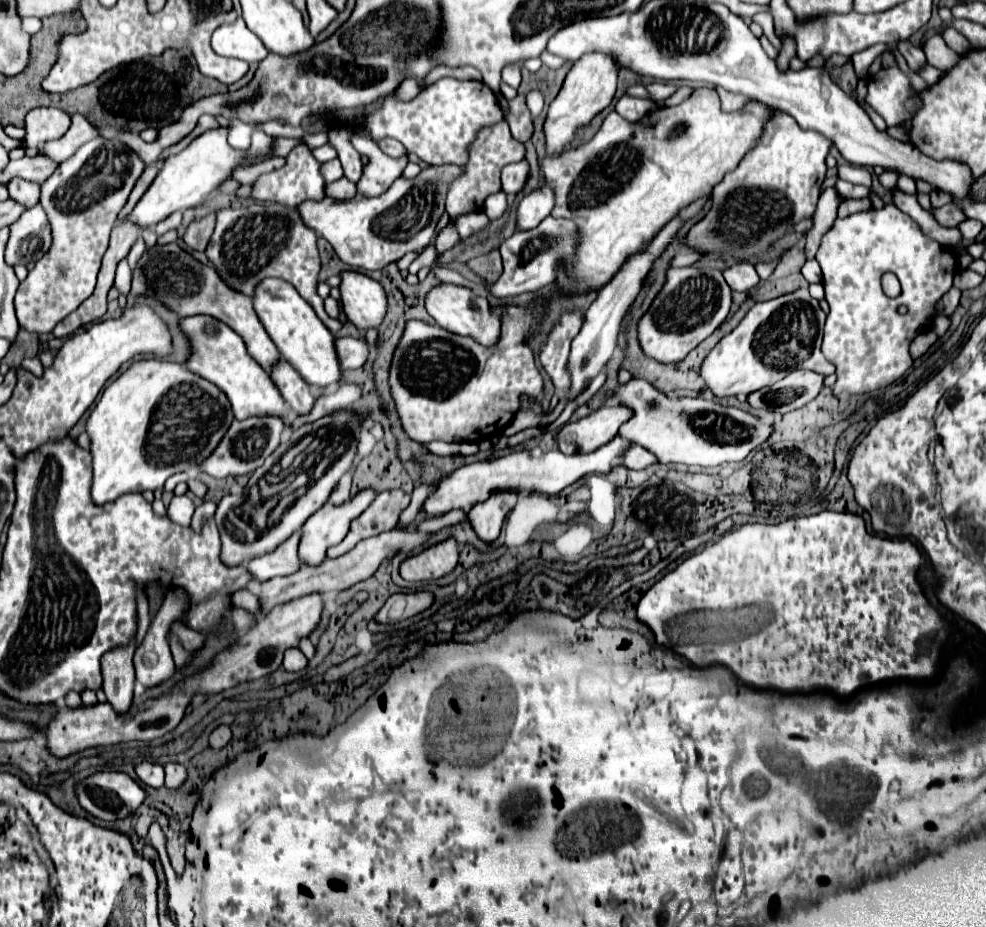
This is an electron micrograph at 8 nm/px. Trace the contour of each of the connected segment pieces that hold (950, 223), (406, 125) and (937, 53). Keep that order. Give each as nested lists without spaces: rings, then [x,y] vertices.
[[[946,204],[946,206],[942,206],[942,208],[934,208],[932,214],[934,214],[934,218],[936,218],[942,226],[946,226],[946,228],[958,228],[958,224],[968,218],[968,216],[964,214],[964,210],[962,210],[960,206],[956,206],[956,204]]]
[[[440,78],[430,88],[422,90],[414,100],[402,102],[394,94],[386,96],[384,102],[368,114],[362,114],[354,122],[334,118],[328,114],[326,126],[352,126],[362,128],[378,144],[384,138],[396,138],[406,146],[410,154],[416,154],[430,166],[468,164],[468,150],[482,128],[494,126],[504,120],[502,108],[496,94],[484,82],[462,82],[456,78]]]
[[[934,34],[932,38],[926,40],[926,44],[924,44],[924,54],[926,54],[926,60],[928,60],[930,66],[936,66],[936,68],[940,68],[940,70],[944,70],[944,72],[948,72],[950,68],[954,68],[954,64],[960,62],[958,54],[952,52],[952,50],[946,46],[944,38],[938,36],[938,34]]]

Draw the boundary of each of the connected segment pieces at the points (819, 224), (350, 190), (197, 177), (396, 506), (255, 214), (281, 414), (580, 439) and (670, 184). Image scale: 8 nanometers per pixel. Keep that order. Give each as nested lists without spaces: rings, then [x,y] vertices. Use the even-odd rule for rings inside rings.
[[[826,188],[820,194],[818,208],[814,212],[814,226],[806,234],[806,258],[814,258],[816,256],[816,250],[820,246],[822,236],[828,232],[828,228],[832,228],[832,224],[836,220],[836,212],[838,212],[840,202],[842,202],[842,198],[840,198],[836,188]]]
[[[340,178],[340,180],[332,182],[332,184],[328,184],[326,194],[330,198],[334,198],[334,200],[350,200],[350,198],[356,196],[356,184],[352,184],[350,180]]]
[[[216,128],[216,130],[204,132],[202,136],[194,138],[192,144],[186,150],[182,150],[176,156],[168,156],[164,160],[164,166],[158,172],[156,180],[146,190],[146,194],[140,198],[136,208],[130,212],[128,222],[136,224],[140,230],[146,230],[146,228],[156,226],[164,218],[168,218],[172,212],[198,206],[214,188],[220,186],[222,180],[226,180],[230,176],[232,168],[240,166],[240,162],[246,154],[266,156],[270,152],[270,144],[272,144],[270,136],[266,136],[262,132],[256,132],[256,136],[252,140],[252,150],[250,152],[240,152],[240,150],[234,150],[234,148],[228,146],[228,130],[226,128]]]
[[[390,490],[390,492],[382,492],[376,502],[364,510],[350,526],[350,532],[346,534],[346,538],[328,548],[326,557],[330,559],[338,558],[338,556],[344,556],[346,552],[350,552],[350,548],[354,544],[358,544],[360,540],[364,538],[370,538],[370,536],[376,536],[384,530],[392,530],[396,528],[398,524],[398,516],[400,512],[408,506],[410,502],[410,496],[404,494],[402,490]]]
[[[250,204],[248,208],[220,210],[216,214],[216,228],[206,248],[206,256],[216,268],[218,276],[232,290],[254,298],[256,286],[264,278],[286,280],[294,284],[294,288],[300,292],[300,296],[306,302],[312,302],[316,316],[328,328],[332,328],[332,334],[336,334],[342,328],[340,320],[334,320],[324,312],[324,300],[316,292],[318,274],[320,274],[318,236],[310,228],[304,228],[304,224],[300,224],[300,216],[296,216],[296,210],[284,208],[282,204]]]
[[[190,316],[184,318],[180,326],[192,342],[192,356],[186,366],[194,374],[216,384],[228,396],[236,420],[246,420],[252,416],[276,416],[286,428],[292,424],[288,404],[278,392],[276,384],[272,384],[272,376],[248,354],[244,340],[232,328],[212,316]]]
[[[616,406],[616,408],[598,408],[590,416],[566,424],[560,434],[560,450],[564,454],[572,454],[576,450],[582,452],[592,452],[604,444],[608,444],[620,430],[624,422],[632,418],[632,410],[626,406]]]
[[[698,88],[684,102],[676,106],[662,106],[640,118],[638,124],[624,120],[616,110],[612,110],[596,136],[578,150],[572,150],[570,156],[560,156],[560,160],[540,160],[540,170],[546,180],[550,180],[552,188],[556,188],[556,208],[552,210],[552,216],[576,222],[582,234],[576,256],[568,258],[560,270],[560,286],[570,292],[600,290],[618,272],[620,264],[624,264],[636,248],[642,248],[648,240],[652,240],[652,234],[672,220],[684,204],[690,204],[696,196],[704,196],[704,192],[712,192],[724,174],[738,166],[744,152],[752,148],[752,140],[760,136],[764,112],[768,112],[768,106],[750,102],[748,108],[726,114],[720,110],[716,90]]]

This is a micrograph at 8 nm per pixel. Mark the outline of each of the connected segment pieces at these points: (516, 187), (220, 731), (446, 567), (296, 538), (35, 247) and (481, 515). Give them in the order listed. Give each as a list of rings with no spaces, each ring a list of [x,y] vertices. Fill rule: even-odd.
[[[522,160],[522,164],[510,164],[502,170],[502,190],[506,194],[518,194],[528,178],[528,162]]]
[[[218,726],[212,734],[210,734],[210,746],[214,750],[222,750],[224,746],[228,746],[232,742],[232,732],[228,726]]]
[[[450,538],[438,546],[432,546],[418,556],[412,556],[400,564],[400,574],[408,582],[428,582],[450,574],[458,566],[458,546]]]
[[[294,532],[288,540],[284,540],[274,552],[270,554],[264,554],[264,556],[258,556],[254,560],[250,560],[246,564],[248,572],[264,582],[264,580],[270,580],[274,576],[290,576],[294,572],[298,572],[304,562],[300,560],[298,556],[298,544],[300,544],[300,536],[302,532]]]
[[[40,204],[22,212],[22,216],[10,226],[10,240],[6,244],[8,264],[38,262],[52,244],[52,228],[48,216]]]
[[[492,496],[492,500],[486,500],[484,504],[476,504],[476,508],[472,508],[468,522],[482,542],[492,544],[494,540],[498,540],[502,524],[514,506],[516,496]]]

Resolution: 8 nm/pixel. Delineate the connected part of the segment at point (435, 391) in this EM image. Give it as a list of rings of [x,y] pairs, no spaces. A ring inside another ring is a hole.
[[[516,306],[492,308],[502,318],[502,336],[496,348],[480,348],[474,340],[450,334],[448,330],[432,324],[424,324],[412,320],[406,324],[404,336],[400,340],[400,348],[394,354],[390,368],[390,388],[392,398],[396,402],[400,420],[408,436],[420,444],[428,444],[434,440],[442,442],[480,442],[488,440],[496,430],[504,430],[516,412],[520,410],[520,396],[530,396],[536,404],[544,402],[544,382],[534,364],[532,350],[526,344],[526,334],[534,330],[536,318],[540,310],[526,310]]]

